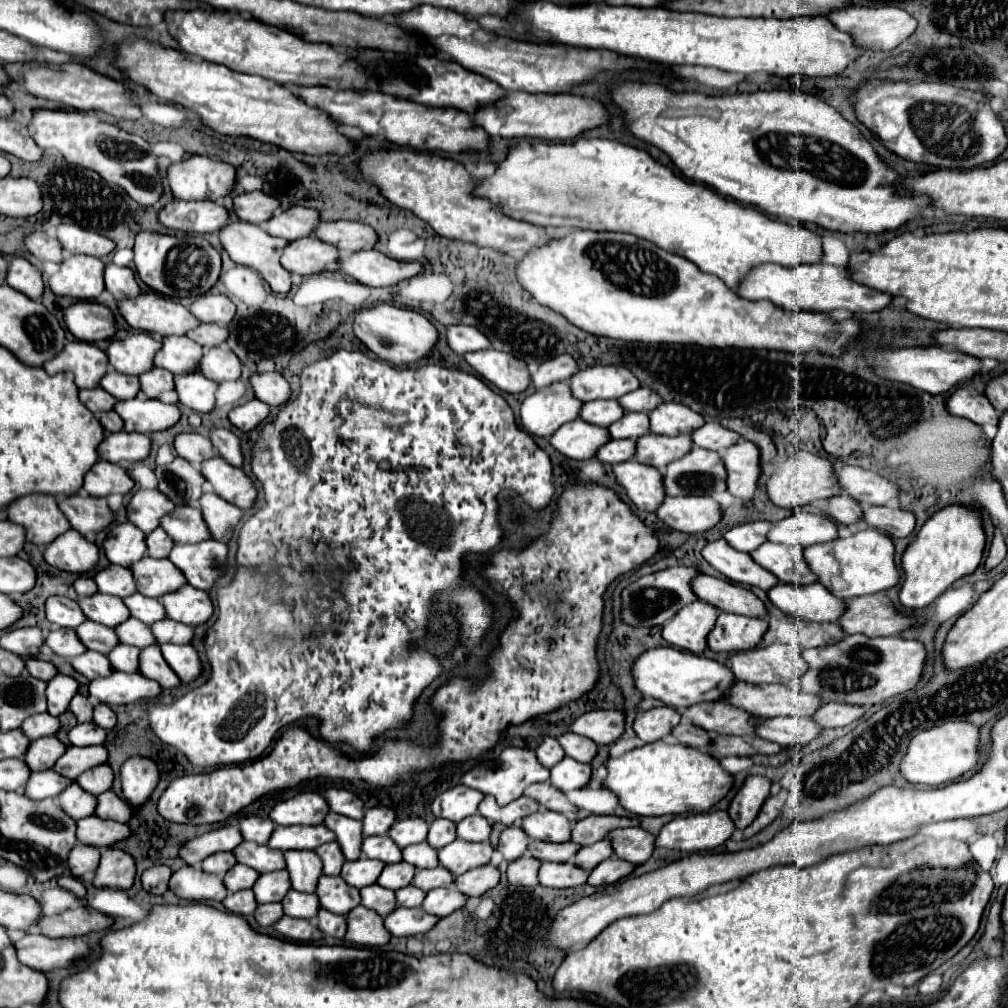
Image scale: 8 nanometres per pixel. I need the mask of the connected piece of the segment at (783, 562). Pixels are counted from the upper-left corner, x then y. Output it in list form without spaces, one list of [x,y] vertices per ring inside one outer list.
[[[763,543],[757,551],[751,553],[751,557],[765,569],[769,569],[773,575],[779,577],[781,583],[795,583],[795,585],[807,585],[819,581],[815,573],[807,567],[807,561],[803,557],[803,547],[789,547],[779,543]]]

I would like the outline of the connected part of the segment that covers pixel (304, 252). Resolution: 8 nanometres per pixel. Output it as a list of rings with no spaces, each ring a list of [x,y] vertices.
[[[305,237],[299,241],[293,241],[285,247],[281,255],[281,265],[297,273],[301,277],[305,275],[319,275],[325,271],[337,271],[339,263],[339,249],[331,247],[317,237]]]

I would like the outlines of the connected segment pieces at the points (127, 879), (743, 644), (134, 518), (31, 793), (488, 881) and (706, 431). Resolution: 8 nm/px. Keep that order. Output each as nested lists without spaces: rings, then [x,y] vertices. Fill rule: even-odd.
[[[107,847],[107,849],[101,849],[101,863],[95,871],[93,885],[127,891],[133,887],[135,875],[137,875],[137,867],[133,857],[121,849]]]
[[[719,611],[715,629],[709,633],[709,649],[715,653],[735,653],[757,647],[767,633],[767,619],[745,617]]]
[[[137,491],[127,505],[129,521],[135,523],[141,531],[151,533],[159,527],[159,519],[171,513],[175,505],[161,493],[161,491]]]
[[[53,769],[47,771],[33,771],[27,787],[25,787],[25,795],[31,799],[47,799],[47,797],[57,797],[59,791],[65,791],[65,787],[69,787],[71,783],[75,783],[73,779],[67,779],[59,773],[55,773]]]
[[[483,865],[479,869],[471,869],[463,875],[455,877],[455,887],[465,895],[465,897],[481,897],[489,889],[497,887],[501,879],[501,873],[493,865]]]
[[[705,423],[697,431],[693,431],[691,439],[697,447],[711,449],[711,451],[725,451],[727,447],[731,447],[739,441],[739,433],[725,429],[719,423]]]

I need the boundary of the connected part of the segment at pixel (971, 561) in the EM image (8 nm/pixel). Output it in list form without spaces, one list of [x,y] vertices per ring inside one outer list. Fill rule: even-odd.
[[[951,503],[935,511],[915,535],[915,541],[903,553],[903,585],[899,599],[903,607],[921,609],[943,595],[957,579],[971,575],[981,563],[987,535],[981,513],[973,507]]]

